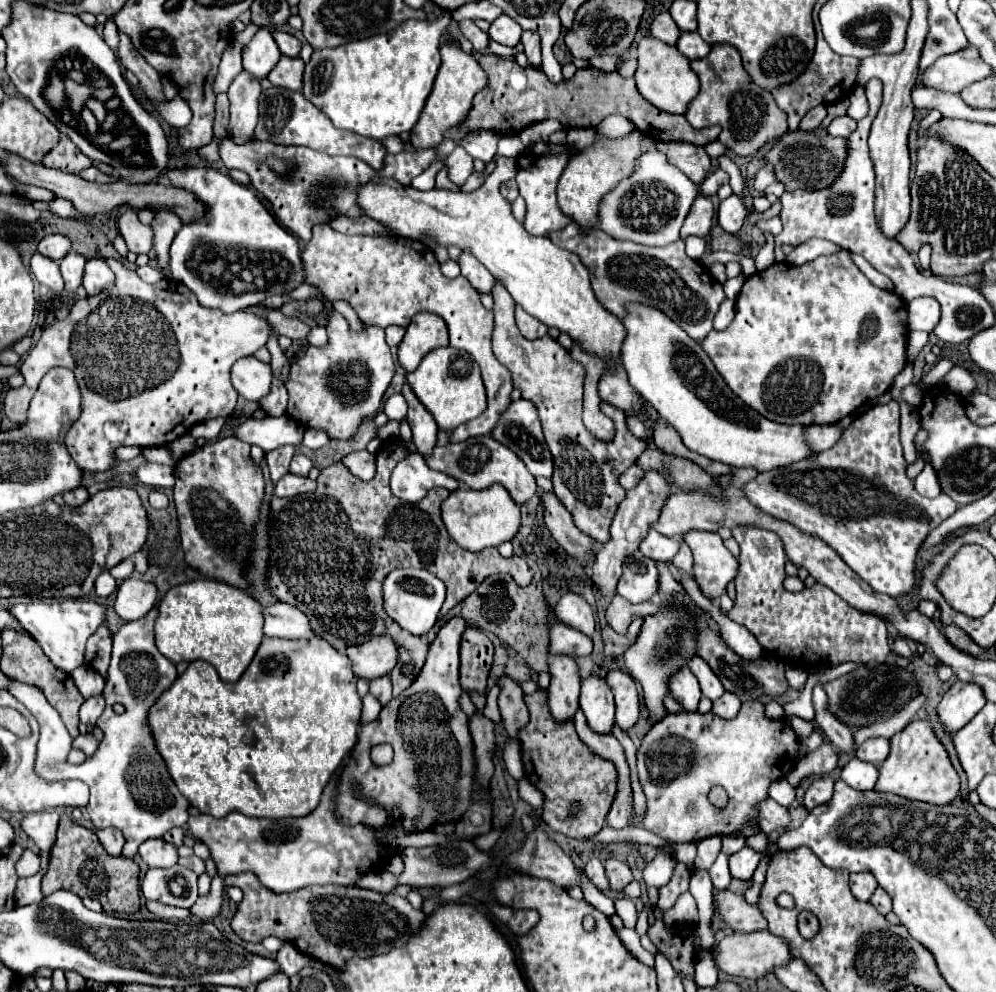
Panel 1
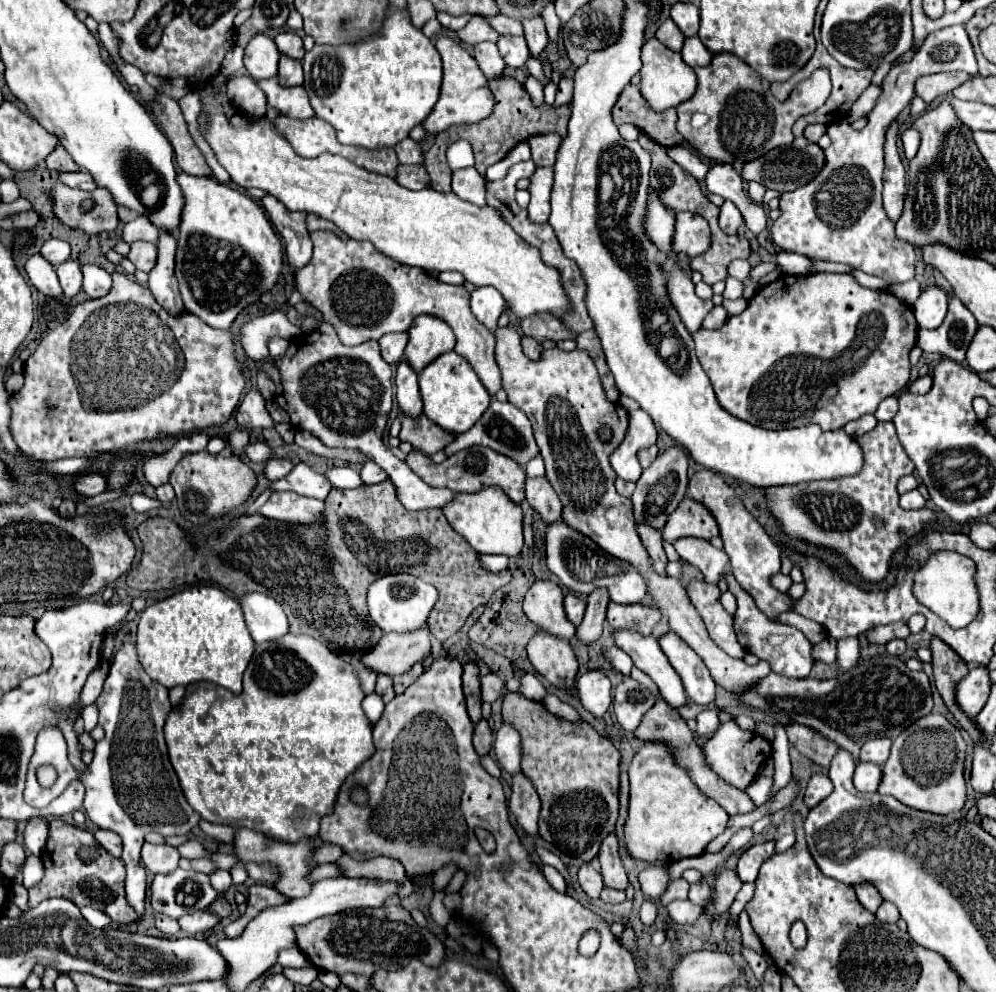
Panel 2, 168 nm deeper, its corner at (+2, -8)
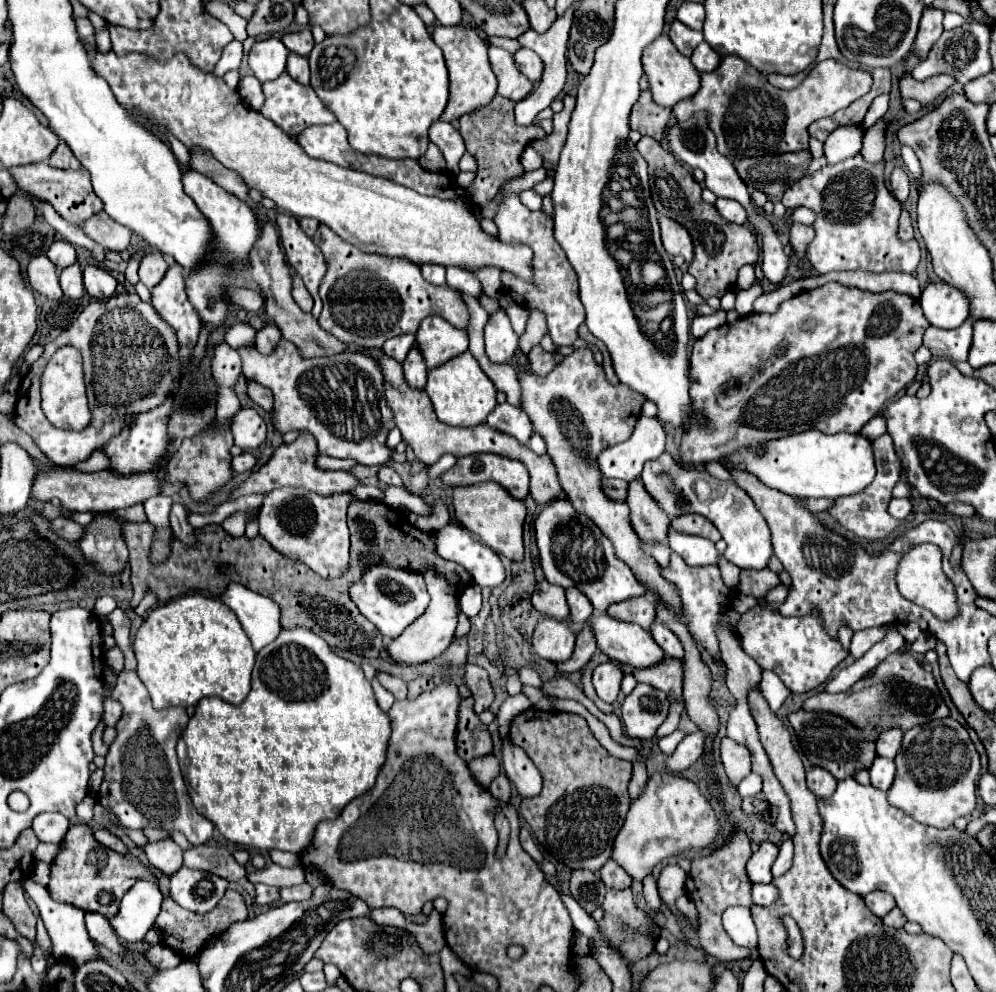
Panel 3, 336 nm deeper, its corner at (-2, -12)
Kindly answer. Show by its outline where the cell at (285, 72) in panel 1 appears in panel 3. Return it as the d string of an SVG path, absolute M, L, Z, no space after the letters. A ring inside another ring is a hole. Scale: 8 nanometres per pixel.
M290 54L288 56L288 64L286 64L286 72L300 84L308 84L310 80L310 70L308 70L308 60L304 56L296 56Z

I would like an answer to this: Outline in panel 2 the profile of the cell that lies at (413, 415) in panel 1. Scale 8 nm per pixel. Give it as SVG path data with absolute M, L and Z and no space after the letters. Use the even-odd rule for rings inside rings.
M400 362L396 370L396 396L400 412L412 416L414 420L422 414L422 398L418 392L418 374L408 366L408 362Z

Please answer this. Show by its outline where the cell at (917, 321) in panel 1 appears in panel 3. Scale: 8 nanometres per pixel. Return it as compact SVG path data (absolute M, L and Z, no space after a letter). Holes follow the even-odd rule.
M932 282L922 290L920 306L936 328L958 328L970 316L970 300L960 288L946 282Z

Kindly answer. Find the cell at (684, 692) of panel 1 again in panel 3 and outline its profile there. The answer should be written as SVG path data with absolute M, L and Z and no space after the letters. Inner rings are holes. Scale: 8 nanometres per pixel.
M606 612L592 614L588 624L596 636L596 646L612 660L620 660L634 668L646 668L664 658L664 652L660 652L650 632L636 624L612 620Z

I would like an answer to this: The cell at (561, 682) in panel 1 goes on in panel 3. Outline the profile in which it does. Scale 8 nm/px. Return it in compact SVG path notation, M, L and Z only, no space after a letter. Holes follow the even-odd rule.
M540 618L534 628L532 646L538 656L550 662L564 662L574 652L576 634L570 630L568 622Z

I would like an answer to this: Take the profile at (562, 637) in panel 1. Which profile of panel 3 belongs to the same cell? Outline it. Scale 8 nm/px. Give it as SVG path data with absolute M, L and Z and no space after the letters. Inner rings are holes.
M546 580L536 586L536 590L532 594L532 606L538 612L542 612L554 620L566 620L570 614L566 598L564 598L564 590Z

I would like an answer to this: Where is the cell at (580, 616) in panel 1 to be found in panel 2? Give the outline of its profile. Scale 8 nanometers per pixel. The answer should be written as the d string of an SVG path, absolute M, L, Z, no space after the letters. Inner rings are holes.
M568 594L564 596L564 610L566 610L566 618L578 626L582 616L584 616L584 610L586 610L586 602L582 598L578 598L576 594Z

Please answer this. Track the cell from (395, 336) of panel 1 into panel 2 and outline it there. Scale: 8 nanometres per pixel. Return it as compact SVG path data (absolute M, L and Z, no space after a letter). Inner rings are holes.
M390 332L390 334L384 334L380 340L380 350L382 350L382 356L386 362L390 364L396 364L402 354L404 354L404 348L406 348L406 342L408 342L408 334L396 334L396 332Z

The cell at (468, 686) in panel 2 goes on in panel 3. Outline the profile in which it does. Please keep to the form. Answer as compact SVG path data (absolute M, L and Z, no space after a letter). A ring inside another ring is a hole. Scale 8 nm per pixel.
M462 684L460 688L460 720L456 730L456 754L472 762L474 758L490 756L492 754L492 738L488 728L478 720L474 712L474 698L470 690Z

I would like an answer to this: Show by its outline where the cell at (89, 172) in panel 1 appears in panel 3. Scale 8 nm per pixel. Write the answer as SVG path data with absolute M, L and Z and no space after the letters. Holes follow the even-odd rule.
M40 162L40 164L26 164L26 166L10 168L10 176L18 190L26 192L38 202L50 204L64 220L72 222L78 228L82 228L90 216L94 216L96 212L102 212L104 208L102 200L94 194L92 184L90 184L90 174L84 168L82 170L60 170L60 168L52 168L46 162Z

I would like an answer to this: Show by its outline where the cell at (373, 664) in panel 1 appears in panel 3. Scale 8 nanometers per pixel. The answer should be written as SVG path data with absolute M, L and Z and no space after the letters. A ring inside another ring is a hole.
M424 568L422 576L424 576L428 592L432 596L430 606L420 616L420 620L414 620L412 626L406 632L402 632L402 636L392 640L388 646L392 660L398 664L406 664L406 666L418 666L418 664L430 662L436 656L440 656L450 646L450 642L454 640L454 630L458 624L458 614L460 614L458 596L456 596L456 592L452 592L452 586L448 584L446 576L440 576L436 572L436 568Z

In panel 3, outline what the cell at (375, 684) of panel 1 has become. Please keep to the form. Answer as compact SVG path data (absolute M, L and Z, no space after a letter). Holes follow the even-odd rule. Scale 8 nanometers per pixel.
M378 672L378 680L388 692L392 692L396 696L396 700L404 700L406 698L408 690L406 690L406 682L404 680L400 680L396 676L390 676L390 674L384 674L384 672Z

